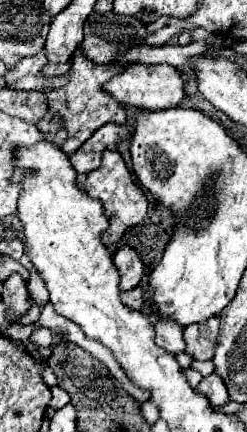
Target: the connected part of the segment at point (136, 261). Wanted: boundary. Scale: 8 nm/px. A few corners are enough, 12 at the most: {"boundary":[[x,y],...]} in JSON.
{"boundary":[[122,247],[114,263],[122,275],[120,289],[136,287],[144,263],[132,247]]}

